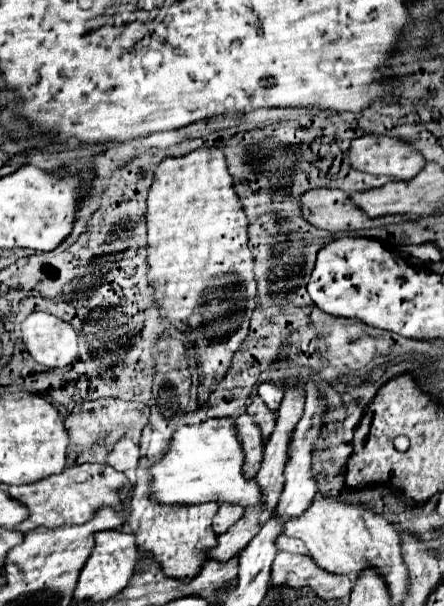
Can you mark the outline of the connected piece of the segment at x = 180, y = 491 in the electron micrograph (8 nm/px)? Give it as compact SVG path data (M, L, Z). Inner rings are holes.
M207 419L199 425L181 425L171 437L167 453L149 469L149 497L161 505L199 505L199 503L233 503L241 507L261 505L263 497L257 481L247 481L241 473L243 449L233 427L233 419Z

